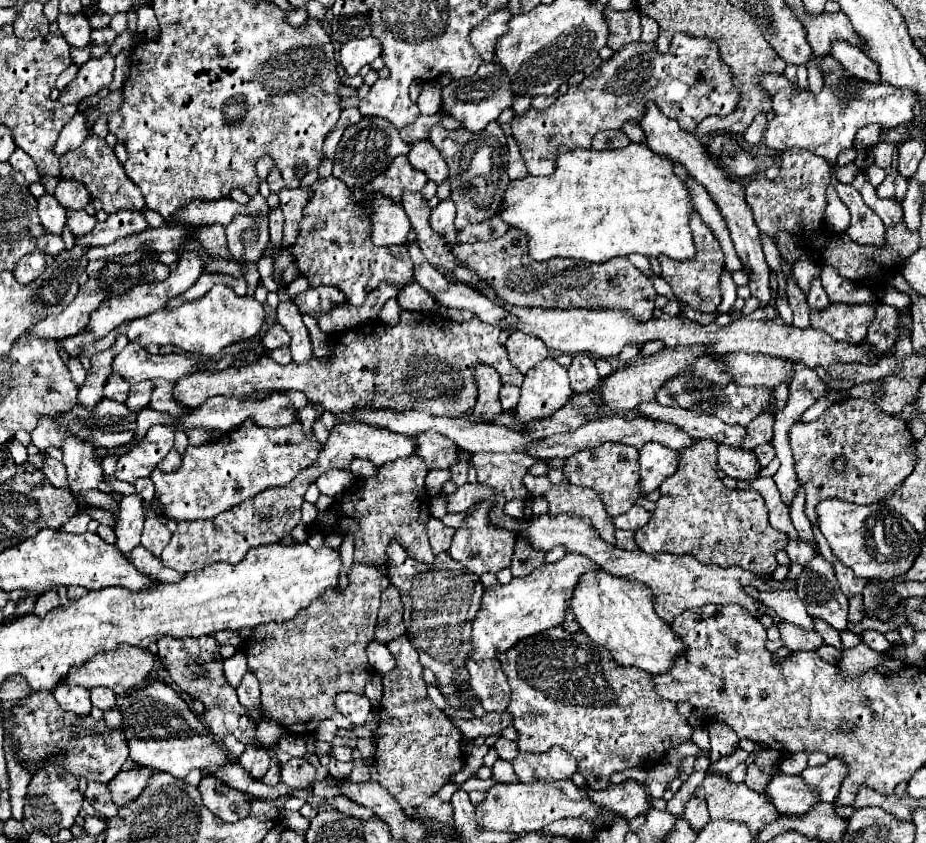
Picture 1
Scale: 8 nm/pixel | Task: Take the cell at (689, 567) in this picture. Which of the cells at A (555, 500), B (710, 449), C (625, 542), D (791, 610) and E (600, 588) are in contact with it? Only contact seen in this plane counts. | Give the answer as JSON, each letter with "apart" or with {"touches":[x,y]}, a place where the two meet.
{"A":{"touches":[589,520]},"B":{"touches":[701,561]},"C":{"touches":[626,549]},"D":{"touches":[775,589]},"E":{"touches":[645,586]}}

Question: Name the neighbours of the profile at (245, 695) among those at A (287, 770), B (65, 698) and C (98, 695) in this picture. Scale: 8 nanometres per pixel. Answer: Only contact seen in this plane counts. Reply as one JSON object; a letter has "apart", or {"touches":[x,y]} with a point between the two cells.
{"A":"apart","B":"apart","C":"apart"}

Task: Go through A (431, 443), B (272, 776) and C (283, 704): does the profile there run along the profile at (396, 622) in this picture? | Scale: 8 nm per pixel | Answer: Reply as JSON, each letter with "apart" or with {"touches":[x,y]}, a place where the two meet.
{"A":"apart","B":"apart","C":{"touches":[377,612]}}

